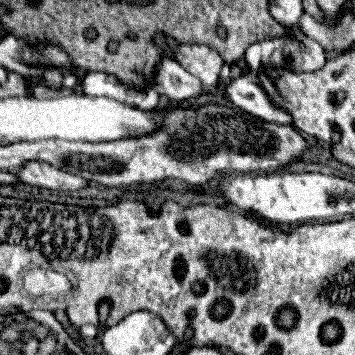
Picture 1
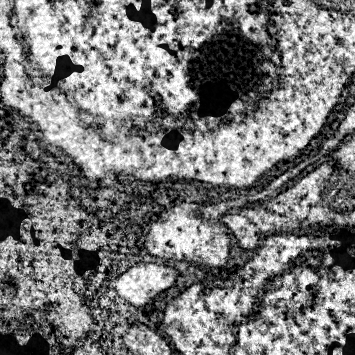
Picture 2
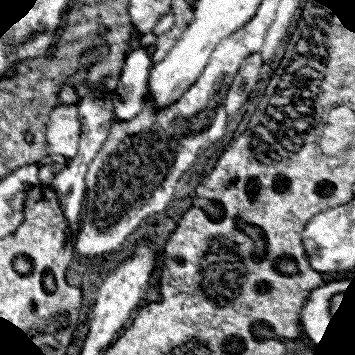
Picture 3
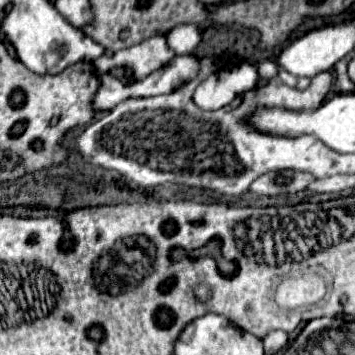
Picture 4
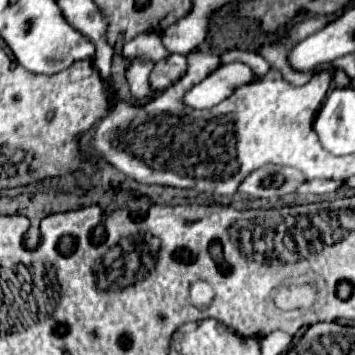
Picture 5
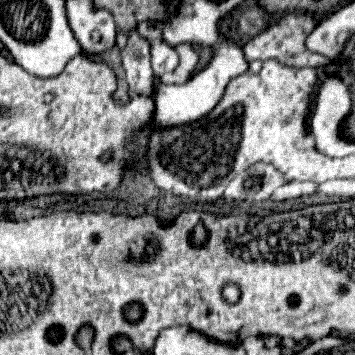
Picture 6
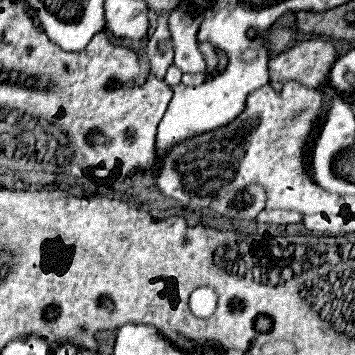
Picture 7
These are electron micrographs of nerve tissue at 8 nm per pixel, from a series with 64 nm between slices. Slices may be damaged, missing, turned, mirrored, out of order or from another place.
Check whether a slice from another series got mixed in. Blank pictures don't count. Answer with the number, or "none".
2

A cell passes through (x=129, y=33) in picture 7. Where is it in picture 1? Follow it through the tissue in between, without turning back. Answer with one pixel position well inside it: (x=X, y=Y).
(x=287, y=9)

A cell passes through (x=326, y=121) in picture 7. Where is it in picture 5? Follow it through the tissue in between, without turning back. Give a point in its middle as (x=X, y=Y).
(x=343, y=127)

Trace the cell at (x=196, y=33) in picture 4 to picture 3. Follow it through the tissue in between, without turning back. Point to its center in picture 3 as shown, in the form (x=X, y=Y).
(x=67, y=96)

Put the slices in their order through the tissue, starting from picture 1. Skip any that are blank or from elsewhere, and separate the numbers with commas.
1, 3, 4, 5, 6, 7

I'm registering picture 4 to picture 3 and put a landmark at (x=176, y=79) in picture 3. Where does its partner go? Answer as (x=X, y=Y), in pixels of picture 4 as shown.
(x=258, y=123)

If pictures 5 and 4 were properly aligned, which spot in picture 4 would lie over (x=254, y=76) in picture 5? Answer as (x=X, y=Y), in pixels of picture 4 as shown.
(x=254, y=76)

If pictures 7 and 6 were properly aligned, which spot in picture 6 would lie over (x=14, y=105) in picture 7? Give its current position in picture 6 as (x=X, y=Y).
(x=2, y=140)

